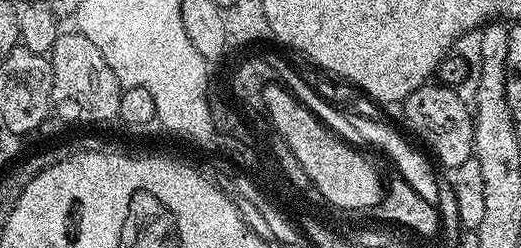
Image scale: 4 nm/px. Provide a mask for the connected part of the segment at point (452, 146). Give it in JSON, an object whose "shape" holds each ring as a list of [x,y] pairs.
{"shape":[[[428,83],[422,85],[420,89],[413,90],[401,105],[408,127],[420,137],[418,140],[426,146],[430,156],[440,166],[443,164],[444,170],[461,167],[461,163],[465,163],[465,159],[469,159],[475,151],[473,109],[468,102],[467,105],[463,102],[463,97],[459,92],[458,88],[450,85]]]}

